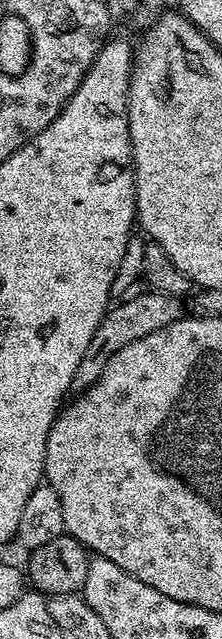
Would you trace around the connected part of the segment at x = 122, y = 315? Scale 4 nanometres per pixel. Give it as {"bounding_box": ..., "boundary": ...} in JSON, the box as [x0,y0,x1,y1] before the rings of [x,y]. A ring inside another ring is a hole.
{"bounding_box":[72,289,185,393],"boundary":[[[144,289],[140,295],[132,299],[124,298],[116,302],[108,310],[101,325],[97,325],[97,333],[93,333],[93,341],[89,341],[89,349],[85,349],[85,357],[81,357],[77,373],[73,373],[72,388],[79,393],[86,391],[97,381],[97,377],[101,377],[105,365],[109,365],[109,361],[122,347],[139,341],[141,337],[149,337],[149,333],[157,333],[157,329],[165,329],[165,325],[184,318],[185,311],[179,303],[182,302],[176,296],[150,289]]]}

